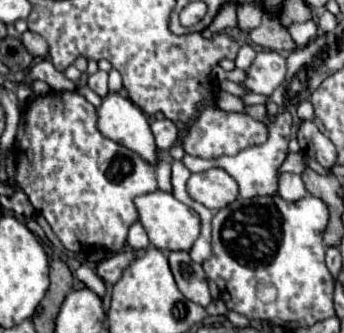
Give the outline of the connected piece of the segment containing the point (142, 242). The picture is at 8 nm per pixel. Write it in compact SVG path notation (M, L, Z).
M134 222L134 224L130 226L128 244L130 244L134 250L142 250L142 248L148 248L148 246L150 246L148 234L146 234L146 230L144 230L144 226L142 226L140 222Z

